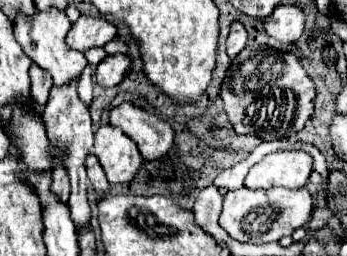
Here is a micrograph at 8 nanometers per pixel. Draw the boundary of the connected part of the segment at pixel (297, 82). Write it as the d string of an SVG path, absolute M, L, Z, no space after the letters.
M247 45L229 65L227 75L221 83L219 91L223 99L223 109L229 117L229 123L233 125L235 133L245 133L245 135L255 135L263 141L273 141L273 139L283 139L289 137L291 133L297 133L305 127L305 121L313 115L315 109L315 83L303 69L301 61L293 53L283 53L277 51L269 45Z

